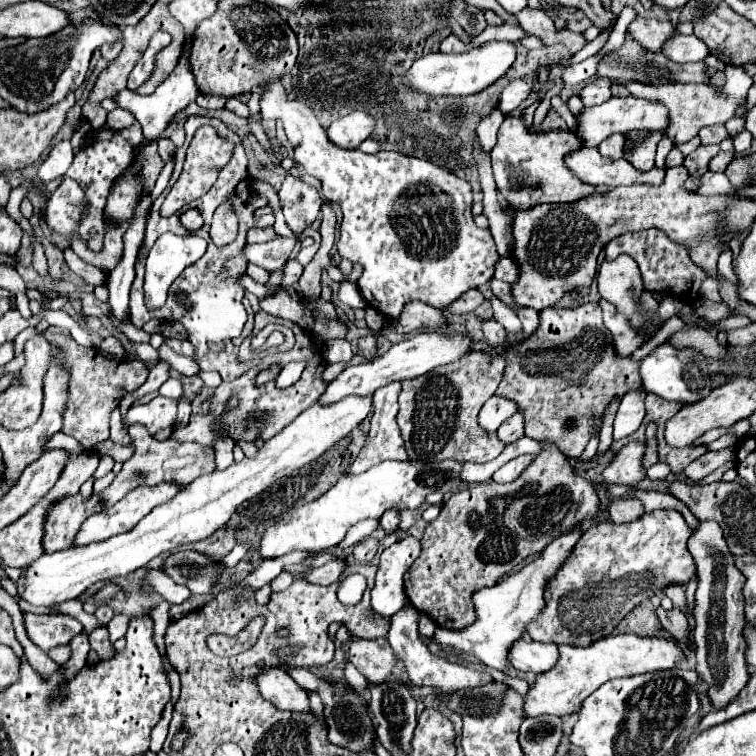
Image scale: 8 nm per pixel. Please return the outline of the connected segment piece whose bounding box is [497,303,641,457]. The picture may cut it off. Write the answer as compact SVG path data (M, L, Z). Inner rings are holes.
M585 303L575 309L543 309L539 317L541 325L533 337L505 349L503 357L507 359L507 367L497 395L517 401L519 409L525 413L525 435L537 441L545 437L545 441L555 443L567 457L579 457L589 441L591 417L597 417L595 425L601 427L603 409L615 395L623 397L625 391L641 389L641 377L637 373L639 363L613 353L611 333L603 325L599 303Z

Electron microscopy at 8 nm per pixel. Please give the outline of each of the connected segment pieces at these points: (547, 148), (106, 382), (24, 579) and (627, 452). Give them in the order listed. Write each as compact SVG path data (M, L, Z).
M505 115L497 133L497 143L491 149L497 189L513 209L523 209L539 201L575 201L595 193L595 187L573 177L563 165L565 153L577 149L577 145L581 145L581 139L567 129L537 133L535 129L523 127L517 117Z
M45 335L47 341L57 341L57 345L65 345L65 355L69 361L69 369L73 369L73 377L69 379L69 409L65 411L63 433L75 437L85 449L93 449L99 441L109 439L109 413L119 403L119 399L141 387L149 375L145 363L133 361L115 361L105 357L99 349L77 345L71 337L65 335Z
M349 395L329 405L311 405L271 441L265 441L265 445L253 459L245 457L241 463L233 463L225 471L213 471L209 475L197 477L181 493L177 493L173 501L167 501L165 505L153 509L153 513L141 519L141 523L135 525L131 531L115 535L101 543L89 543L85 547L73 547L51 555L41 555L33 565L29 565L29 569L23 569L21 579L17 581L19 597L43 607L67 599L77 599L97 581L109 581L113 577L127 575L139 567L145 567L159 553L173 551L185 543L209 537L215 529L223 527L231 519L233 511L243 501L257 497L277 479L291 475L291 471L313 463L319 455L329 451L335 443L339 443L355 427L359 427L371 413L371 409L373 399L361 395Z
M631 441L621 451L615 453L611 463L603 469L603 483L605 485L637 485L645 475L643 457L645 457L645 441Z

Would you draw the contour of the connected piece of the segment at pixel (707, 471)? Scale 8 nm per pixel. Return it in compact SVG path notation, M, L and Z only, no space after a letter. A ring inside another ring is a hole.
M721 449L721 451L707 451L705 455L701 455L699 459L695 459L683 473L691 479L691 481L703 481L707 475L711 475L713 471L717 471L719 467L723 467L725 463L729 463L733 459L733 449Z

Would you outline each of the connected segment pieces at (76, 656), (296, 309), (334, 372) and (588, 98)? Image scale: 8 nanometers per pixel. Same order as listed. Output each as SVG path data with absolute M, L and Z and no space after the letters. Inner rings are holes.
M81 633L81 635L77 635L77 637L73 637L73 641L69 643L69 647L71 647L71 659L61 667L61 673L71 673L71 675L75 675L75 673L79 673L79 669L83 669L85 667L85 663L87 663L87 653L89 653L89 641L87 641L87 635L85 633Z
M277 289L275 293L271 295L265 295L261 299L261 309L265 313L271 313L275 317L281 317L281 319L289 319L289 321L295 321L297 325L301 327L309 327L313 329L313 317L311 317L311 311L301 303L301 301L295 301L287 289Z
M353 357L349 363L335 363L335 365L327 365L327 369L325 369L325 373L323 373L323 377L325 377L325 381L331 381L333 377L337 377L343 369L347 369L347 367L355 365L357 363L357 357Z
M599 77L595 81L589 81L581 93L579 93L581 101L585 105L601 105L605 101L611 99L611 81L605 79L605 77Z

